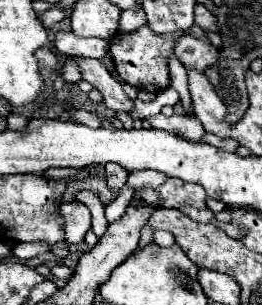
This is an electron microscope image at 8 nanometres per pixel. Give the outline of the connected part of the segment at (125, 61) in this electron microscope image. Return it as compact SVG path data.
M143 25L141 29L133 31L133 33L117 33L111 39L111 57L115 63L115 71L119 73L119 77L137 87L137 89L145 89L145 91L161 91L169 85L169 69L167 69L167 57L173 53L173 43L175 39L183 35L183 31L177 33L165 33L165 35L155 35L147 25Z

